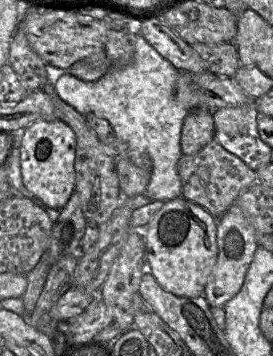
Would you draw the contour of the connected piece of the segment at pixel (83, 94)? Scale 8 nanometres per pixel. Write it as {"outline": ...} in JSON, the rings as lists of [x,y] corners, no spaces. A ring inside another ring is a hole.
{"outline":[[[141,34],[133,37],[134,56],[130,64],[112,66],[108,72],[96,81],[83,81],[70,73],[60,76],[55,84],[59,97],[77,110],[80,114],[95,115],[106,119],[112,127],[115,136],[126,143],[129,149],[147,153],[153,162],[153,169],[145,194],[152,200],[169,201],[182,195],[182,181],[177,170],[177,164],[183,155],[180,139],[181,130],[188,109],[175,97],[175,87],[178,72],[168,60],[163,58]]]}

